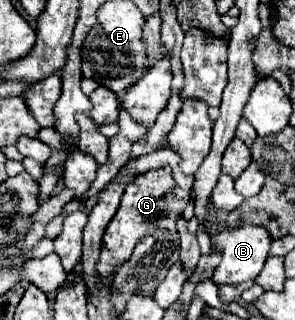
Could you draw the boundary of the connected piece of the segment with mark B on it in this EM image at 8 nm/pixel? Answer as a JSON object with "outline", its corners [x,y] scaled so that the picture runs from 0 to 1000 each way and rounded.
{"outline":[[[892,706],[763,713],[756,725],[715,738],[722,781],[756,800],[756,825],[736,831],[736,844],[722,850],[722,881],[729,888],[810,894],[817,881],[858,875],[885,850],[885,838],[892,838],[892,819],[898,819],[905,788],[912,788],[912,763],[919,763],[919,738],[912,738],[912,725]]]}

